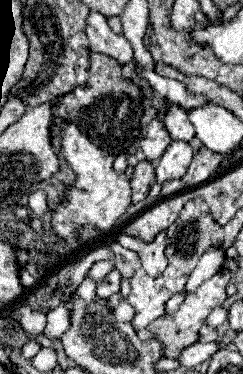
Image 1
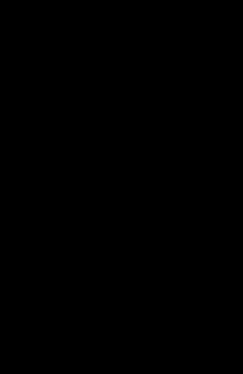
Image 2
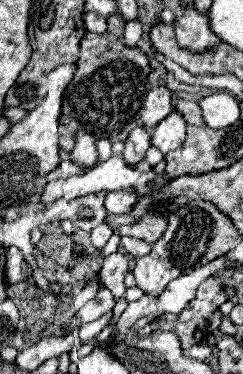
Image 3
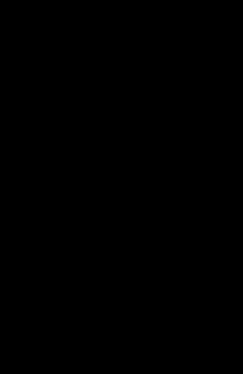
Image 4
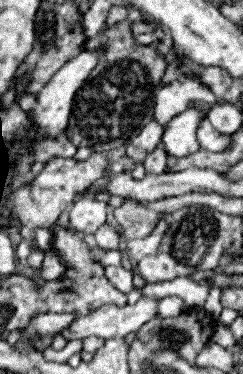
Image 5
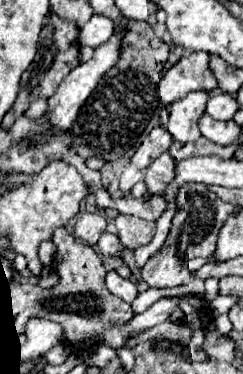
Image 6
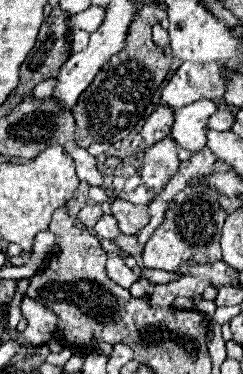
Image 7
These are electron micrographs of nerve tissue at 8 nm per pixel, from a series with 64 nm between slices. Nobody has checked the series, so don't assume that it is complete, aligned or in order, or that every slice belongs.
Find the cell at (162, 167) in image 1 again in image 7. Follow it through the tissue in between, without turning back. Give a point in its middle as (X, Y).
(190, 125)

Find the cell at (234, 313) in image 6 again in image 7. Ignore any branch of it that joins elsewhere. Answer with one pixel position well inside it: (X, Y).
(242, 325)

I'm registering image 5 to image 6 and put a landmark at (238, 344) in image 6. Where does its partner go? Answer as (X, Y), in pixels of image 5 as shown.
(240, 356)

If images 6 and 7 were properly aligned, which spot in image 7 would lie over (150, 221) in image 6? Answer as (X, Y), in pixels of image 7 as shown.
(148, 209)

